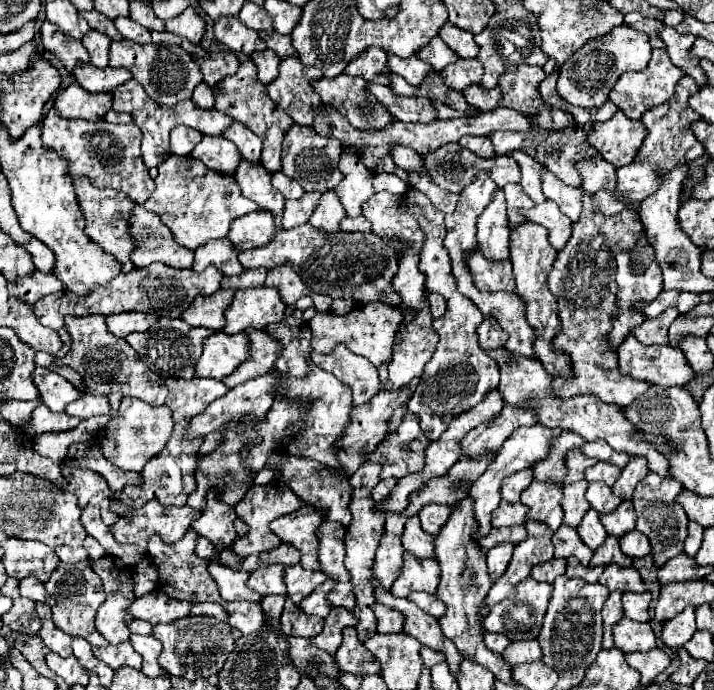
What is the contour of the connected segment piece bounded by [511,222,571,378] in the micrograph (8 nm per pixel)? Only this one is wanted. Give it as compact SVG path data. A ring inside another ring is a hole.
M527 222L511 230L511 264L513 264L515 282L517 282L517 296L525 302L527 322L535 330L535 356L543 364L547 374L551 376L563 374L563 378L567 378L567 374L571 374L569 370L571 362L567 362L567 354L555 354L555 350L551 350L551 340L555 340L555 334L559 334L561 330L557 302L547 288L547 276L551 272L555 258L557 258L557 250L549 244L547 230L543 230L543 226Z

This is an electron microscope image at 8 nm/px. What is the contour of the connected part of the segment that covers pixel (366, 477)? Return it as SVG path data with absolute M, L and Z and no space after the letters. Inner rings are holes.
M365 460L363 466L355 472L355 476L349 478L353 492L351 492L351 514L353 514L353 522L345 534L345 546L347 546L347 556L345 556L345 568L351 574L351 586L353 586L353 594L357 598L357 606L353 608L353 614L357 618L355 630L357 630L357 638L363 644L371 634L375 634L375 616L373 616L373 604L375 604L375 596L373 596L373 586L371 586L371 578L373 578L373 558L375 558L375 550L379 546L379 540L383 536L383 528L385 528L385 518L377 512L373 512L373 500L371 500L371 488L379 482L379 472L381 472L383 464L381 462L371 462Z

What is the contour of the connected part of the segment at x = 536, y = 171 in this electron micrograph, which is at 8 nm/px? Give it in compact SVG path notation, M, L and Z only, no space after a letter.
M513 152L511 154L519 166L521 166L521 186L523 186L523 192L533 200L533 202L545 202L547 198L543 196L541 192L541 168L539 162L535 162L535 158L529 158L527 154L523 152Z

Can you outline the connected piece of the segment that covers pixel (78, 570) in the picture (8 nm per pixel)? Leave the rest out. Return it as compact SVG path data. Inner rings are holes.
M79 562L79 564L59 564L59 570L55 570L55 574L51 576L51 580L45 584L47 592L55 598L55 606L53 606L53 622L59 630L71 634L71 636L81 636L85 638L91 646L107 646L109 642L95 630L95 614L97 608L103 604L105 600L105 592L103 592L103 582L101 578L91 570L91 564L87 562Z

